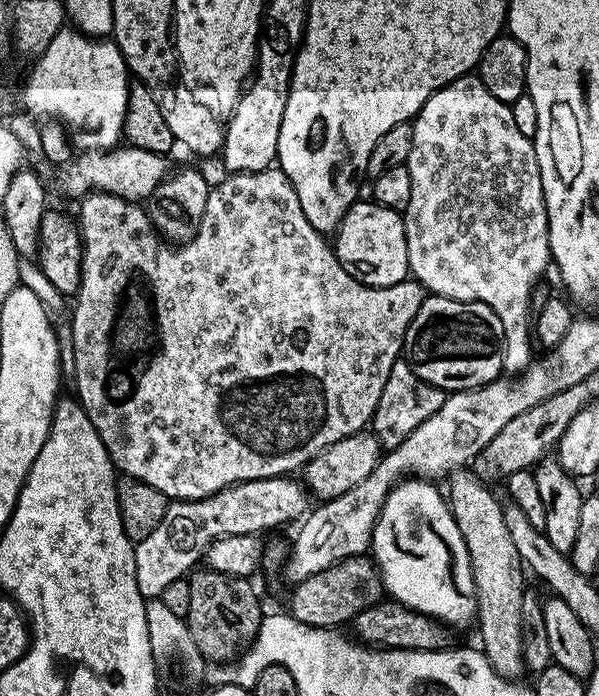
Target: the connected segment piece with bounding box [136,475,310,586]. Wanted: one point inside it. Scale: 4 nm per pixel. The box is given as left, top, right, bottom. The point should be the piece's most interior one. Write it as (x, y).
(243, 508)

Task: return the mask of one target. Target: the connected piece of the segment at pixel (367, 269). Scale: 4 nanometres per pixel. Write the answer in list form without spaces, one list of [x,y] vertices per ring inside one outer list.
[[[357,203],[348,213],[338,245],[338,256],[350,274],[368,284],[389,284],[401,280],[410,271],[412,263],[403,211],[385,204]]]

